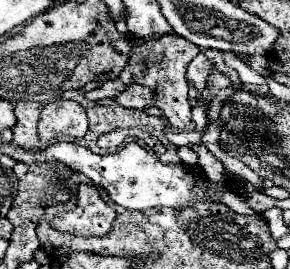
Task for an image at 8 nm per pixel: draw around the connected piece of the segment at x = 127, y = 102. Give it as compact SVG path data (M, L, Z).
M130 83L118 97L114 97L114 101L128 109L144 109L144 107L152 105L152 91L144 85Z

